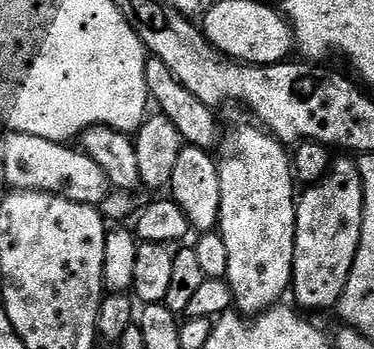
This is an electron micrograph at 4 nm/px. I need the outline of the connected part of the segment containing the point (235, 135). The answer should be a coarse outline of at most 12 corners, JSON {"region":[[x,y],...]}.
{"region":[[260,125],[219,162],[224,279],[242,315],[290,293],[298,191]]}

